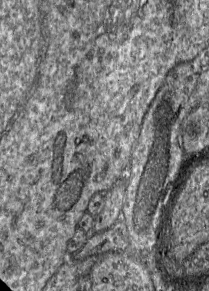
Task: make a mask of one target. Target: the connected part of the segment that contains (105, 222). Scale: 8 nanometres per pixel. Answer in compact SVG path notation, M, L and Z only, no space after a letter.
M124 177L124 179L117 181L106 193L104 193L103 208L95 217L89 235L98 234L108 230L121 219L125 192L126 182Z

